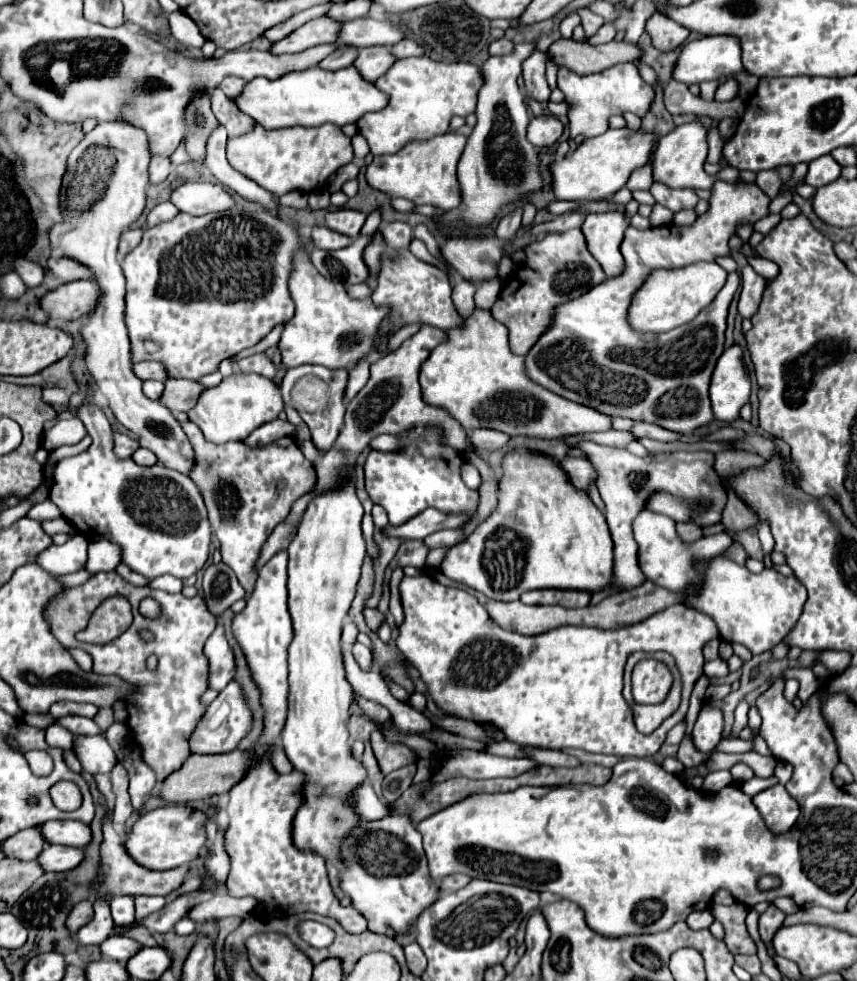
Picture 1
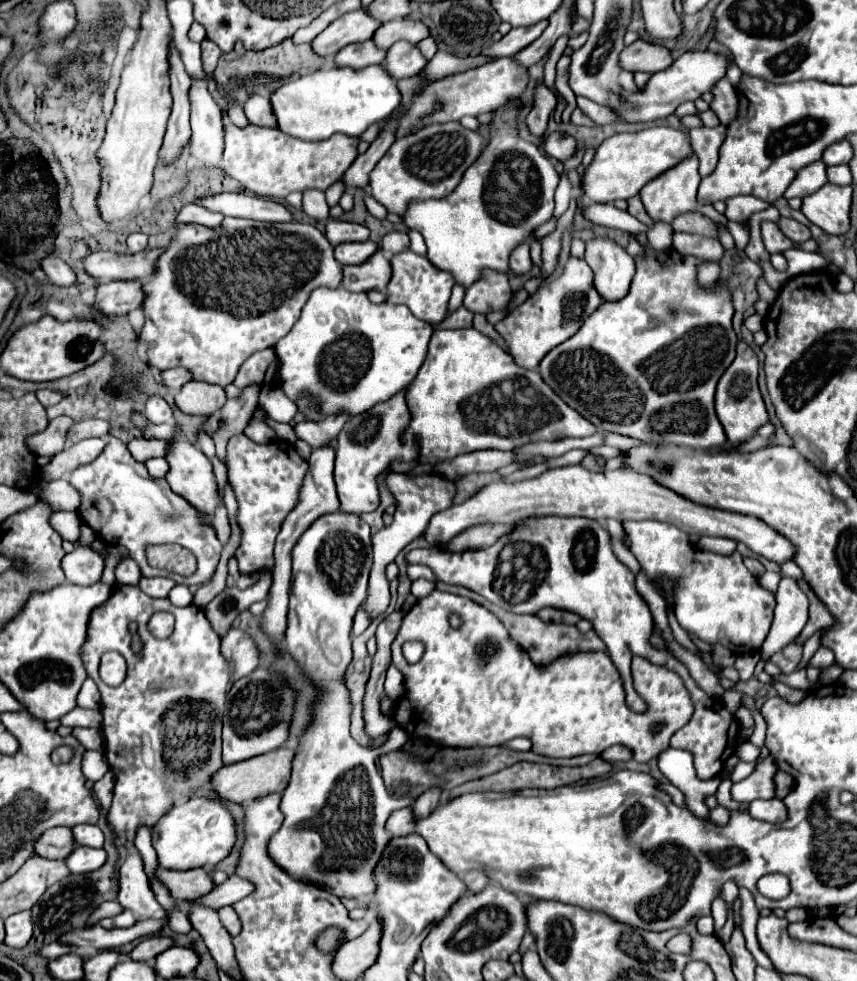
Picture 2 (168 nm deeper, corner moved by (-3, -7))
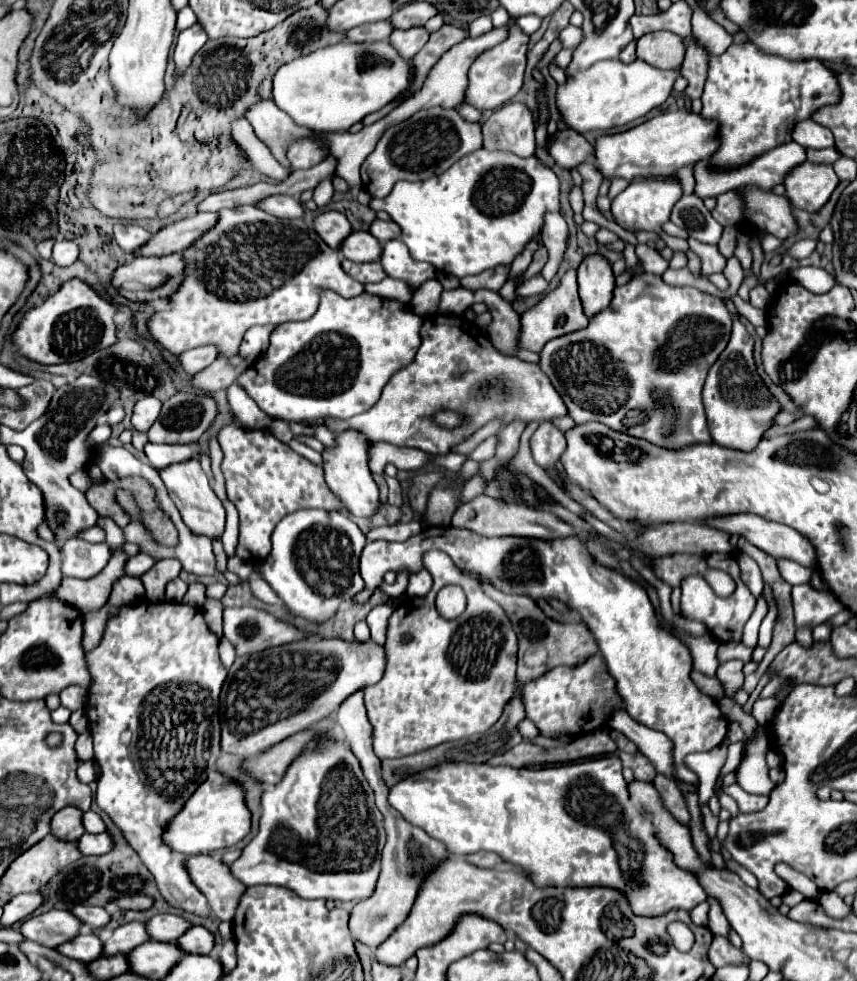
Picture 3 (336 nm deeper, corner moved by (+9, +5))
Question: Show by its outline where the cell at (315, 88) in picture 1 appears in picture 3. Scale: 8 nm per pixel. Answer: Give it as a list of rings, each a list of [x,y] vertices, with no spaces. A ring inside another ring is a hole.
[[[343,40],[335,46],[321,48],[313,54],[301,56],[289,64],[283,64],[273,78],[273,102],[287,112],[295,124],[307,126],[315,132],[345,132],[353,124],[361,122],[367,114],[381,110],[385,104],[395,100],[409,86],[411,64],[391,48],[389,40],[379,40],[371,44],[351,44]]]

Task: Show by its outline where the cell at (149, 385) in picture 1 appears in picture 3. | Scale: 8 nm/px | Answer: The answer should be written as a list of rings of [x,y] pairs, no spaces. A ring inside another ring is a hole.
[[[147,396],[147,398],[139,400],[135,404],[135,410],[133,410],[133,416],[131,416],[133,430],[147,432],[151,428],[151,424],[157,420],[159,412],[161,412],[161,402],[157,398]]]

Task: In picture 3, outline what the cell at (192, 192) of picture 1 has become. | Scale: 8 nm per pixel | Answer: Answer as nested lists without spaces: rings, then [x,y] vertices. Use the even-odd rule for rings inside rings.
[[[269,196],[259,204],[259,208],[277,218],[303,218],[305,214],[303,204],[293,196]]]

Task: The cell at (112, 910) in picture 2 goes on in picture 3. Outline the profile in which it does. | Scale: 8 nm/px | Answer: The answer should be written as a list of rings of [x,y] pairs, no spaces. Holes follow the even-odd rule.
[[[125,896],[121,900],[113,900],[113,904],[117,904],[119,908],[125,908],[125,910],[149,910],[153,906],[153,898],[147,898],[147,896]]]

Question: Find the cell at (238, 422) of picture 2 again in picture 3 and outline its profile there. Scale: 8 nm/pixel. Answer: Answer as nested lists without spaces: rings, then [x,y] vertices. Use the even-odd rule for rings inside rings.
[[[191,584],[183,602],[191,604],[195,608],[201,608],[205,604],[205,586],[203,584]]]

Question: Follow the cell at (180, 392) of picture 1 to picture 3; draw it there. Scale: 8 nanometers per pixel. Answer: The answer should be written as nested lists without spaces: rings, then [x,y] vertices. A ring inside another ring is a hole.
[[[239,354],[231,358],[217,358],[215,364],[211,364],[207,370],[201,370],[193,378],[193,386],[205,392],[215,392],[215,390],[225,390],[229,388],[245,370],[249,362],[243,360]]]

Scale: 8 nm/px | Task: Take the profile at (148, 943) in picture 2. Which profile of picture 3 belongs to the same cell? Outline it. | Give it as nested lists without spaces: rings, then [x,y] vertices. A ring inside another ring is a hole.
[[[157,914],[147,922],[147,932],[151,934],[153,940],[163,940],[163,942],[175,942],[179,940],[179,936],[183,936],[183,932],[187,932],[187,928],[191,928],[193,924],[187,922],[181,916],[175,914]]]

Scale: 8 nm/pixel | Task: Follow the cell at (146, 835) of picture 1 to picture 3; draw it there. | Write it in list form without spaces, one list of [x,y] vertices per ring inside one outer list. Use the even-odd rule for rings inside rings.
[[[211,770],[207,780],[187,800],[183,810],[165,828],[163,840],[169,848],[183,854],[209,854],[211,850],[231,848],[251,832],[251,812],[245,804],[245,790],[219,770]]]

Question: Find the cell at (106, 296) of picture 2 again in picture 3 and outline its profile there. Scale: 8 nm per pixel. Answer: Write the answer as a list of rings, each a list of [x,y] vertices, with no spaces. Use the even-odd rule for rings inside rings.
[[[137,256],[131,264],[123,264],[113,274],[113,286],[129,300],[151,302],[169,298],[183,282],[183,256]]]

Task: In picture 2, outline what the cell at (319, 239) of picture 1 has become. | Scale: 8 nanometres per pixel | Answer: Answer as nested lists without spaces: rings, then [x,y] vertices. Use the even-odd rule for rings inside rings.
[[[367,240],[367,242],[347,242],[347,244],[337,244],[333,246],[333,254],[341,264],[361,264],[365,262],[379,244]]]

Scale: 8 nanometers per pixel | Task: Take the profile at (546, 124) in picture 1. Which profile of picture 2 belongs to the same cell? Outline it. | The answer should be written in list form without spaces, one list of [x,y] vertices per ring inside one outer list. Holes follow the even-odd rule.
[[[565,132],[545,134],[545,138],[543,138],[541,144],[543,144],[543,150],[545,150],[547,156],[553,156],[553,158],[557,158],[561,162],[565,162],[569,156],[573,156],[575,148],[577,148],[575,138],[569,136],[569,134],[565,134]]]

